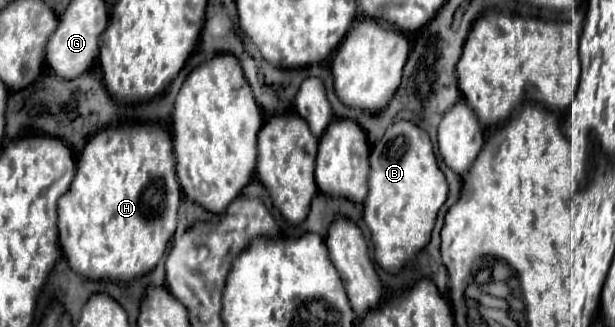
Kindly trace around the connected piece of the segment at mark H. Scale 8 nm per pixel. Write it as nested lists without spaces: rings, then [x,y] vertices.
[[[140,124],[126,128],[104,128],[100,134],[92,136],[82,150],[72,186],[58,204],[60,248],[70,270],[86,280],[112,280],[122,286],[152,272],[176,232],[180,200],[182,190],[176,180],[172,138],[162,126]]]

